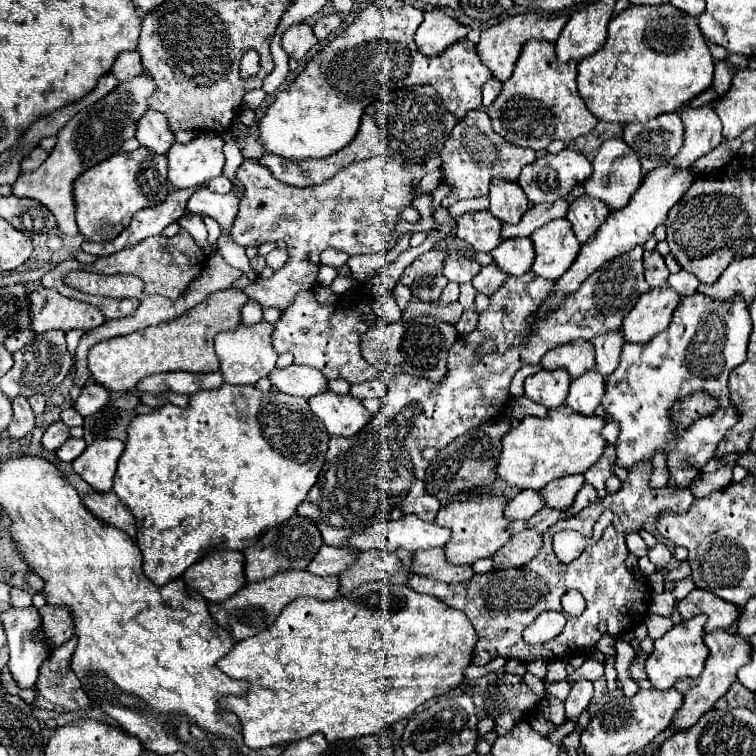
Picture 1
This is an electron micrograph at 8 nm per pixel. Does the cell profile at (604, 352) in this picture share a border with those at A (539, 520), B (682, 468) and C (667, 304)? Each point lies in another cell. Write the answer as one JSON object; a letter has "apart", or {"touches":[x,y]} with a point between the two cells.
{"A":"apart","B":{"touches":[618,362]},"C":{"touches":[623,335]}}

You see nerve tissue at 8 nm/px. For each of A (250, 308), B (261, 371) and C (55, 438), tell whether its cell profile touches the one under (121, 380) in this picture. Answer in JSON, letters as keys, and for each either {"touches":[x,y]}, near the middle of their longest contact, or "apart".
{"A":{"touches":[241,309]},"B":{"touches":[214,346]},"C":"apart"}

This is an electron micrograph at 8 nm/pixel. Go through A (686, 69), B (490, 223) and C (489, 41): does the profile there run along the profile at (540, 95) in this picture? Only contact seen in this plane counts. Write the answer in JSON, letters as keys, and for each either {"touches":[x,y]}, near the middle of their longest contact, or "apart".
{"A":{"touches":[581,97]},"B":"apart","C":{"touches":[520,52]}}

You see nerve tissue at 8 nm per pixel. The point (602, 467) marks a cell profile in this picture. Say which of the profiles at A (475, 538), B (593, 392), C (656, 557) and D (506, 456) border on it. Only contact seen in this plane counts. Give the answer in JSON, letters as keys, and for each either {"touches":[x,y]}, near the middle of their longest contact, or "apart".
{"A":"apart","B":"apart","C":"apart","D":{"touches":[596,460]}}

